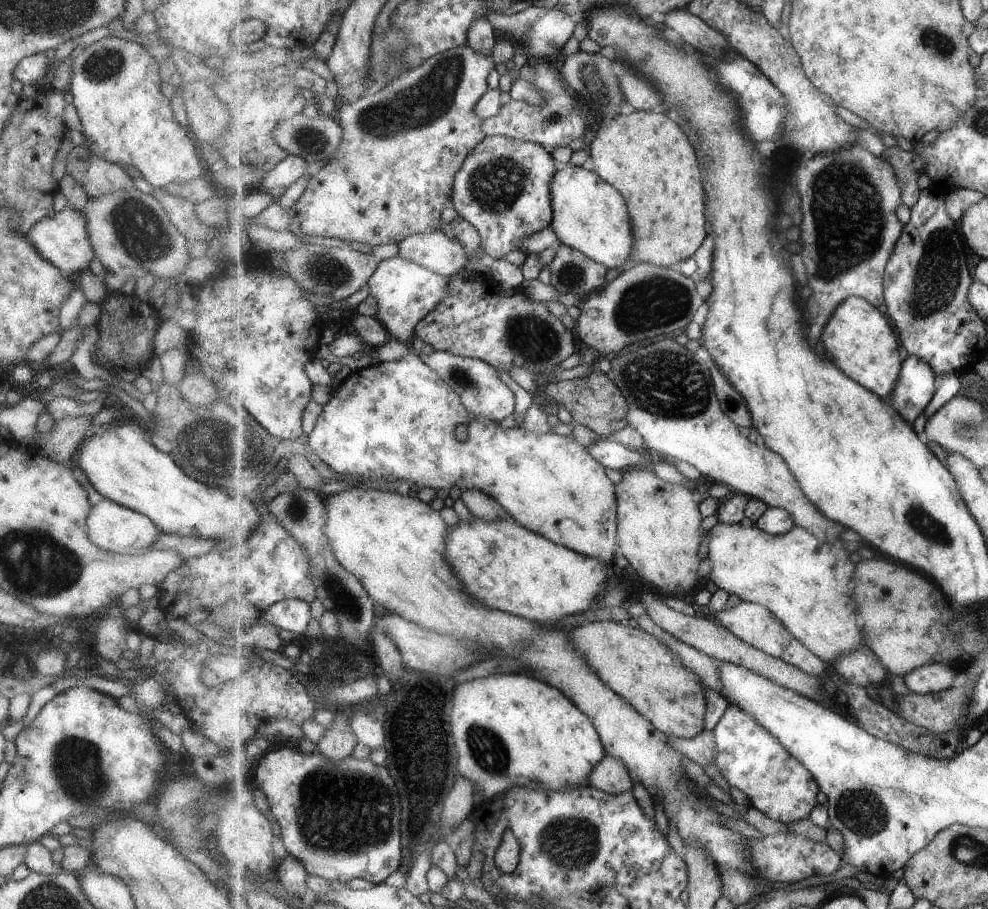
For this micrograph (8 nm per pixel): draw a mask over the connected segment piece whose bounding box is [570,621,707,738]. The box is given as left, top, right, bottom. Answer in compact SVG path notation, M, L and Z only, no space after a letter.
M591 621L572 628L570 635L598 675L657 729L677 738L695 738L705 730L707 687L659 638L615 621Z

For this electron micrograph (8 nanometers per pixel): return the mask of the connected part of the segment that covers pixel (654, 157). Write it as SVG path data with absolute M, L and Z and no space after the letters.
M626 111L601 124L595 139L590 144L589 154L594 162L593 170L609 184L615 184L619 192L623 192L623 198L631 208L632 227L635 228L635 248L632 248L630 259L624 265L611 268L609 280L643 263L670 269L677 262L691 258L703 246L707 238L707 228L705 228L707 220L705 220L705 188L703 188L699 158L695 154L689 136L675 120L671 120L663 112L649 114L643 111Z

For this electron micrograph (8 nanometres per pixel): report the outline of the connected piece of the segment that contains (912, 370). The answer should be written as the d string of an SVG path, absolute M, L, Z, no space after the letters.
M908 355L902 364L898 387L892 396L892 404L902 418L911 424L935 396L938 376L934 368L921 357Z

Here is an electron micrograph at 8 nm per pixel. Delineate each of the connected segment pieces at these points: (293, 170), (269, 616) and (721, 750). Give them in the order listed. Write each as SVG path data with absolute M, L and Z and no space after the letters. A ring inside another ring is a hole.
M288 154L285 160L282 160L273 170L263 176L258 187L266 192L273 188L287 189L305 174L307 163L303 157Z
M285 599L261 612L259 616L278 628L303 636L311 622L311 604L301 599Z
M729 704L713 728L713 734L716 746L713 762L731 786L747 795L750 806L788 825L809 819L821 797L815 777L751 713L738 704Z

